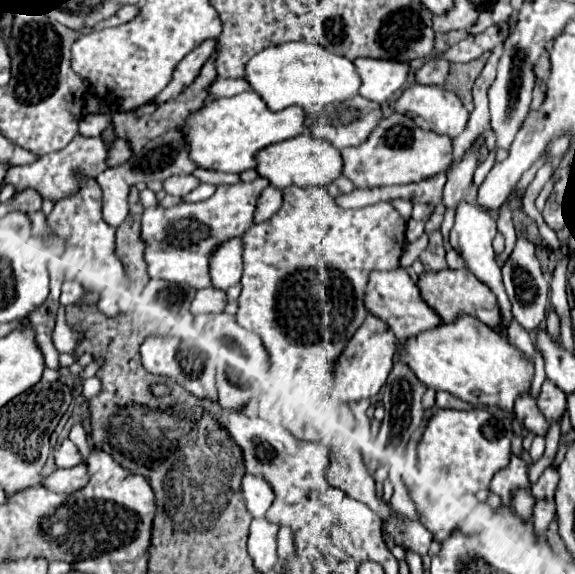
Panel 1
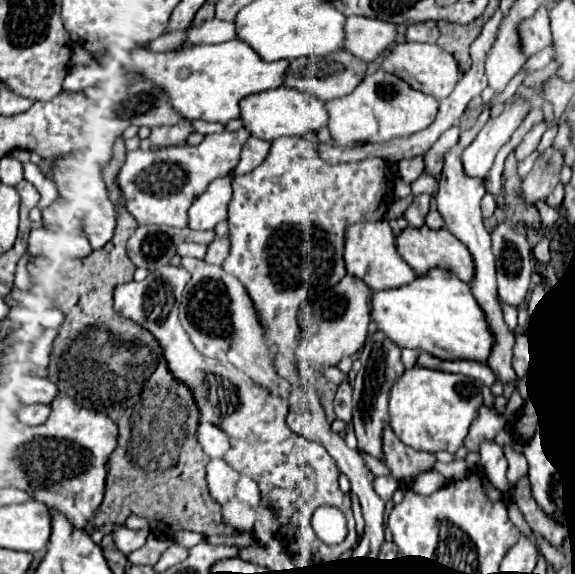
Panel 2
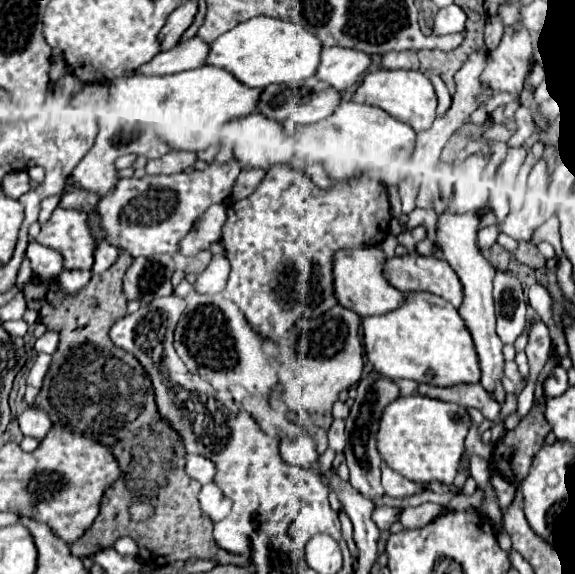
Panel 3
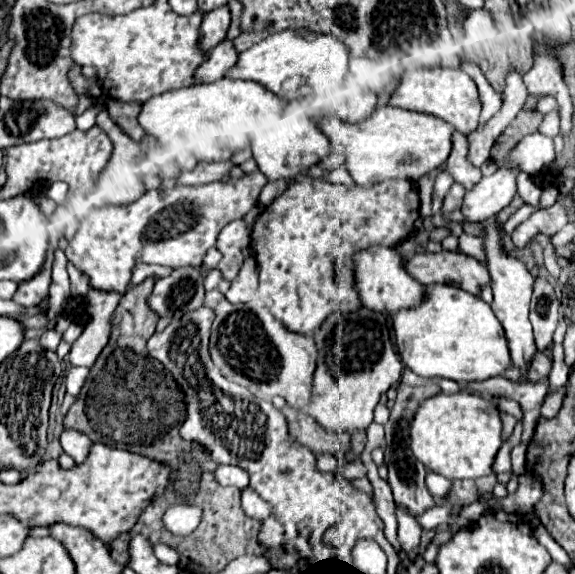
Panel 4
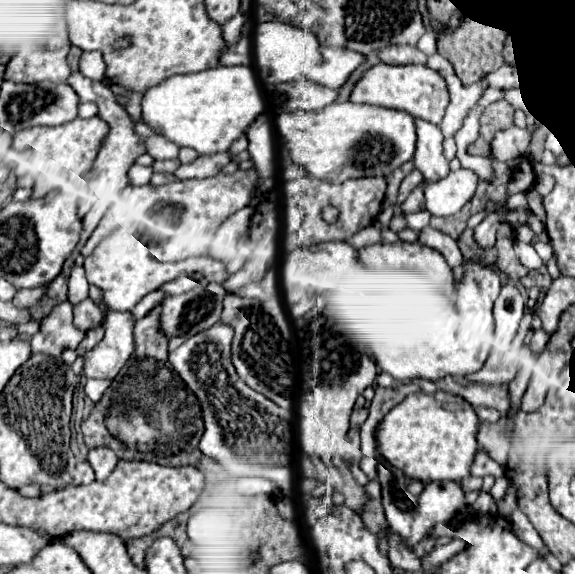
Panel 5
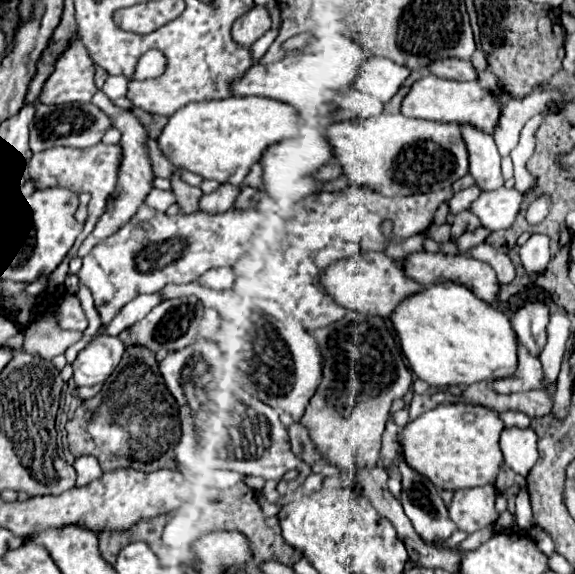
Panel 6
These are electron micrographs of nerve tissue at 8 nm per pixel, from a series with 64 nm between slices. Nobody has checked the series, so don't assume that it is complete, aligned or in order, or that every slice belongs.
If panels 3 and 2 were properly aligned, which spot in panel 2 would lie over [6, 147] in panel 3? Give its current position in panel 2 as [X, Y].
[5, 134]

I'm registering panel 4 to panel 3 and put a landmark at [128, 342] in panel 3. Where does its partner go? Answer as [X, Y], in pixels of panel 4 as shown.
[164, 351]

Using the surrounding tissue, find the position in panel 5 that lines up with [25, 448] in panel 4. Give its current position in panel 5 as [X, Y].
[47, 458]

